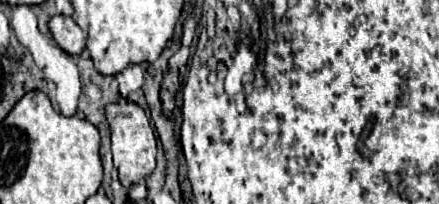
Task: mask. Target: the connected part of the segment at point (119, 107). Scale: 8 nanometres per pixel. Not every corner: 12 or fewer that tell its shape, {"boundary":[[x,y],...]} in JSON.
{"boundary":[[105,106],[123,186],[155,170],[157,140],[145,110]]}

